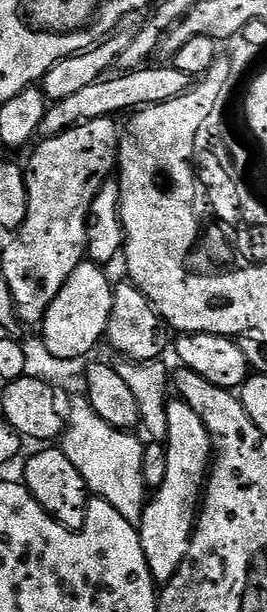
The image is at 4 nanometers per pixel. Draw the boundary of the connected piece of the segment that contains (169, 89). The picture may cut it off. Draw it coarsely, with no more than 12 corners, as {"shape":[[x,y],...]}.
{"shape":[[145,64],[51,103],[53,138],[81,122],[181,98],[190,75]]}

